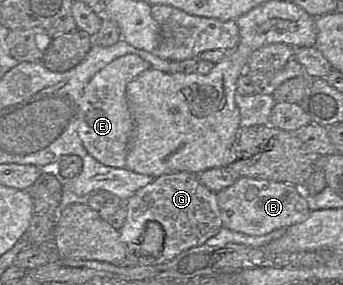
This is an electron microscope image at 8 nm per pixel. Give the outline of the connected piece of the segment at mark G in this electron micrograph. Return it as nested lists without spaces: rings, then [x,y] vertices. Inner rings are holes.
[[[177,172],[173,174],[155,177],[148,185],[140,188],[137,192],[124,202],[127,217],[124,225],[119,230],[120,240],[126,244],[125,266],[156,265],[164,264],[172,260],[181,252],[205,244],[215,236],[222,228],[221,214],[217,201],[217,194],[203,185],[197,174],[190,172]],[[149,221],[158,222],[164,230],[164,244],[159,256],[140,255],[140,244],[145,225]]]

